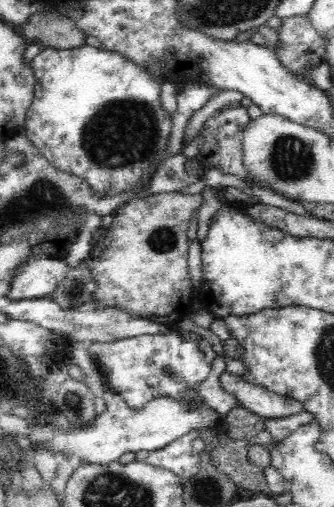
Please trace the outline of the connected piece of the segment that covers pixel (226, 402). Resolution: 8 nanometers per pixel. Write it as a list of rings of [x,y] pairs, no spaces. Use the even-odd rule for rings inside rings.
[[[222,355],[216,356],[214,367],[211,370],[210,376],[204,379],[204,382],[198,382],[194,387],[194,391],[198,389],[198,393],[203,400],[211,408],[214,408],[220,415],[225,415],[236,403],[237,398],[226,392],[220,382],[220,374],[225,372],[224,357]]]

